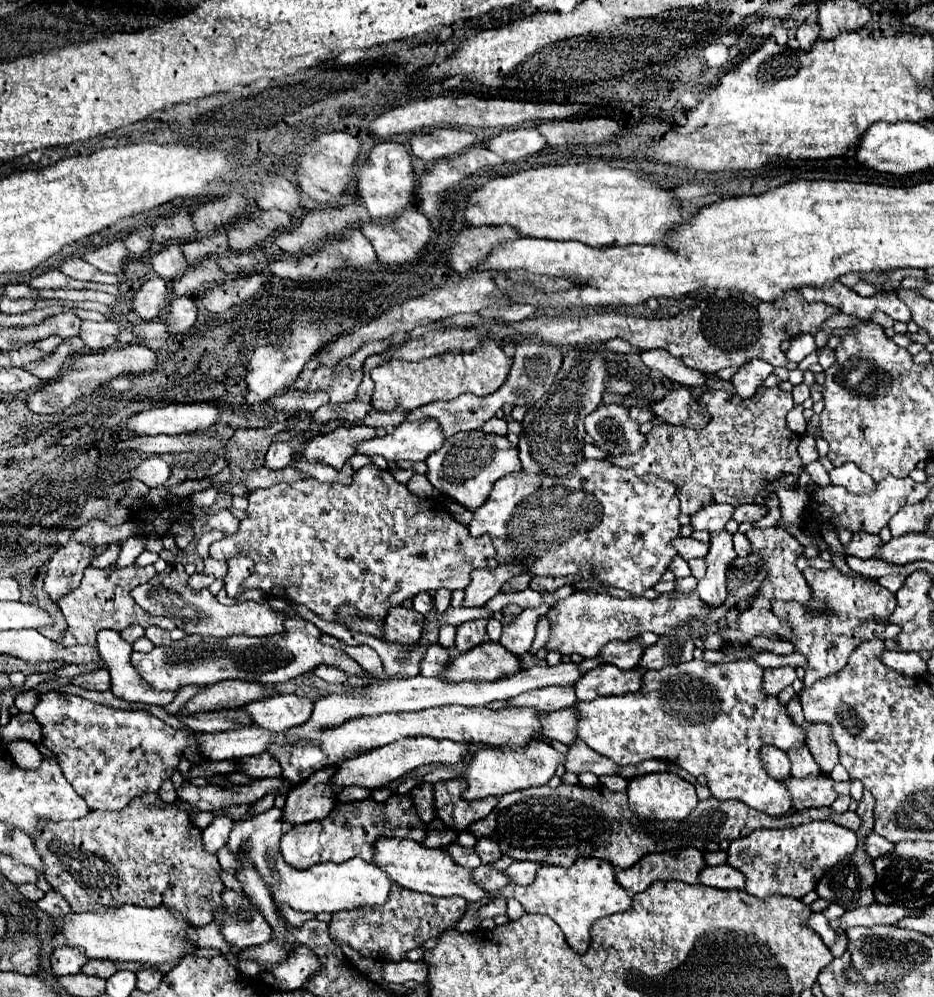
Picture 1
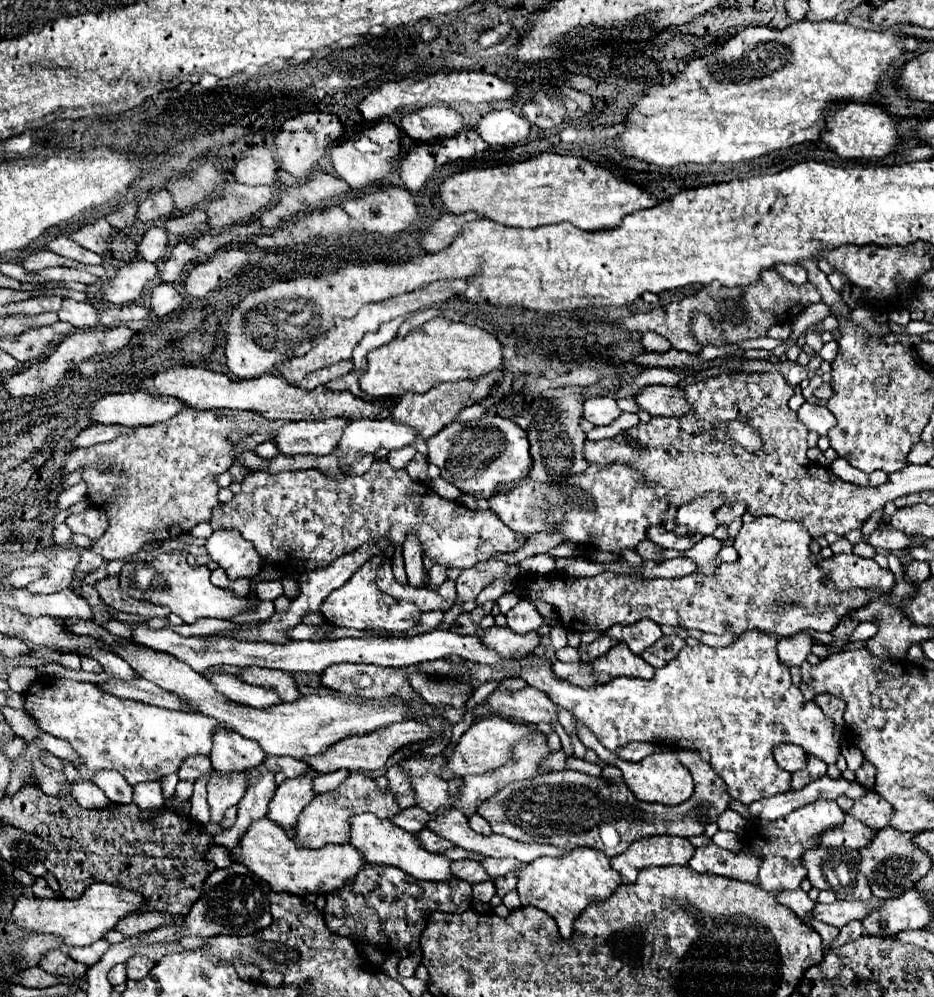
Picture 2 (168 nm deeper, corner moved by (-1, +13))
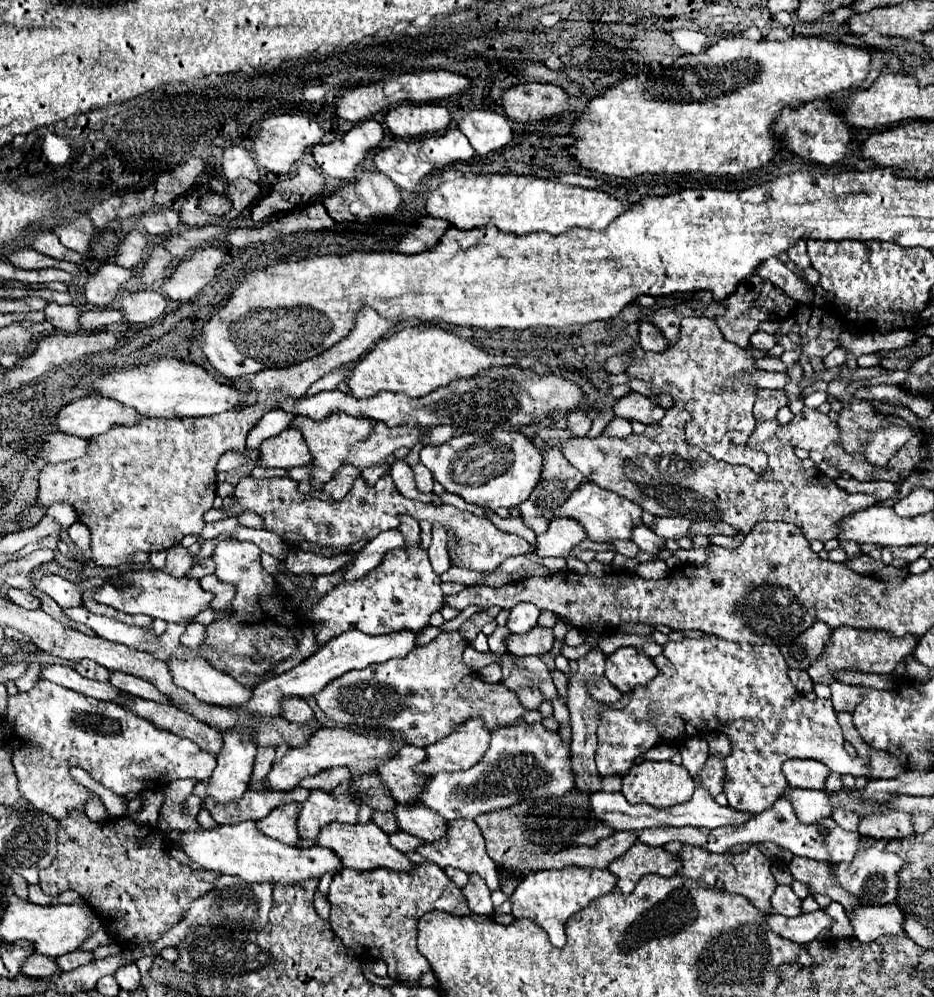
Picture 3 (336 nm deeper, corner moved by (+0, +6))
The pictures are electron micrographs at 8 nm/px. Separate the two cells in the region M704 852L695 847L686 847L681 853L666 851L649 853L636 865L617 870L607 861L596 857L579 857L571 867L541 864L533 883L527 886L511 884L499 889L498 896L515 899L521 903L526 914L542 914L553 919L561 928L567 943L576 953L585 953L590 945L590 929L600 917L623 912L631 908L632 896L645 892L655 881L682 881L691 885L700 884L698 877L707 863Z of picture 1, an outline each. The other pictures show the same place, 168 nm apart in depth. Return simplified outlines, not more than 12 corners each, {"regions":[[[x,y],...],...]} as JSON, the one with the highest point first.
{"regions":[[[695,847],[649,853],[617,870],[630,896],[655,881],[700,884],[707,866]],[[596,857],[541,864],[498,896],[561,928],[576,953],[600,917],[631,908],[617,869]]]}

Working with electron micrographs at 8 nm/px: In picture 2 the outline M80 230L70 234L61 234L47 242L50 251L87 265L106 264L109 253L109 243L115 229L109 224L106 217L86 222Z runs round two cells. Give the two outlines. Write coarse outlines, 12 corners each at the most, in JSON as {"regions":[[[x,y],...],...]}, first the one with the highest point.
{"regions":[[[106,217],[68,237],[86,250],[110,256],[116,230]],[[66,233],[46,248],[75,262],[103,265],[106,257],[82,248]]]}

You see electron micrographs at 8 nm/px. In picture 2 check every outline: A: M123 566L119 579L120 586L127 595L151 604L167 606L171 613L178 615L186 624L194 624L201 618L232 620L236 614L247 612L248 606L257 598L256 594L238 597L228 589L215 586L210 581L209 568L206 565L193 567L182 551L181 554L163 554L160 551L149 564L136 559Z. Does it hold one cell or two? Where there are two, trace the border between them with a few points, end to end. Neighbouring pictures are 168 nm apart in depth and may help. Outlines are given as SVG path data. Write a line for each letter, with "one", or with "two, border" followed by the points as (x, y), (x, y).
A: one

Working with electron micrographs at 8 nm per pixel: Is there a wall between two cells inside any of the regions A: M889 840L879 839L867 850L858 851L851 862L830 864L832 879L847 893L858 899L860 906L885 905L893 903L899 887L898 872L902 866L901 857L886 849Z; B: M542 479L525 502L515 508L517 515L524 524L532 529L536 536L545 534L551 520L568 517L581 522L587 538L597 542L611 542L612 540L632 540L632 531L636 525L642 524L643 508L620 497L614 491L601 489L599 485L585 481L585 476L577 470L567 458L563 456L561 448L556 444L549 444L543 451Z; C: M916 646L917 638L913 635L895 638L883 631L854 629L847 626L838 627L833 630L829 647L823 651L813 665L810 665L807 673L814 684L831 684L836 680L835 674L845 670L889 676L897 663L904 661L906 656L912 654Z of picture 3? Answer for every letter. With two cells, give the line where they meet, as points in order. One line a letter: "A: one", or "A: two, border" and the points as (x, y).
A: one
B: two, border (584, 480), (553, 512), (554, 517)
C: one

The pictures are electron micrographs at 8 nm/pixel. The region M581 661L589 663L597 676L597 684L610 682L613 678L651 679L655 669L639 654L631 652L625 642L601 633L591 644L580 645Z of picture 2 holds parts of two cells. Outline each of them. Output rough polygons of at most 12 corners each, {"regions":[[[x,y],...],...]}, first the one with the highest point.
{"regions":[[[601,633],[597,640],[580,645],[581,661],[590,663],[606,654],[619,641]],[[619,642],[589,664],[597,684],[651,679],[653,666]]]}

